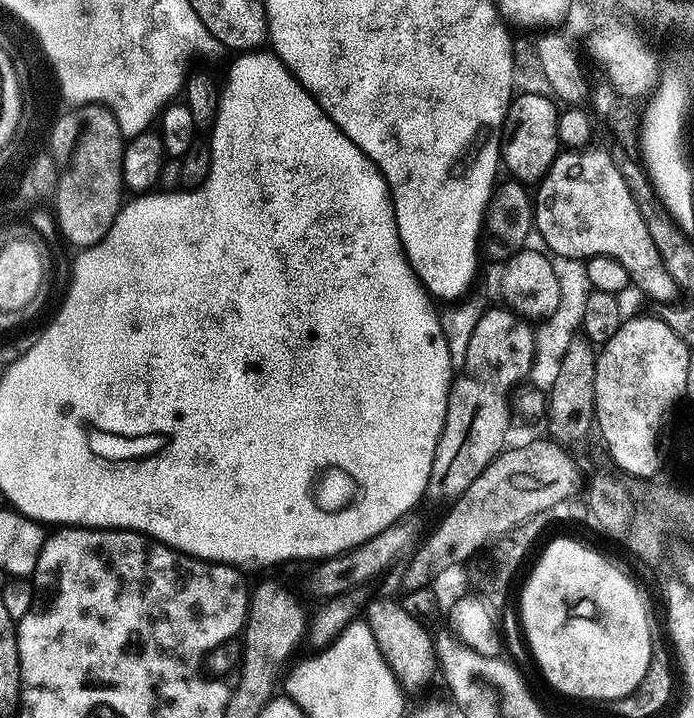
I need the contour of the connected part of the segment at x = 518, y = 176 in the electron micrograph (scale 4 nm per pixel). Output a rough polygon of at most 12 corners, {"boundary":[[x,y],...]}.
{"boundary":[[551,95],[508,105],[502,164],[525,186],[560,155]]}

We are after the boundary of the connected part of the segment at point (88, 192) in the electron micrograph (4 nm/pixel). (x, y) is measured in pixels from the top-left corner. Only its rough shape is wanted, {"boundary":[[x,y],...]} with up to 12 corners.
{"boundary":[[84,105],[55,132],[59,235],[77,249],[126,200],[126,138]]}

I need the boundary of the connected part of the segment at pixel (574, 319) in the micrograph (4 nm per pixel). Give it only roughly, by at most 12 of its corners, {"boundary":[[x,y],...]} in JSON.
{"boundary":[[551,261],[558,309],[535,327],[529,383],[551,391],[580,328],[589,276],[583,261]]}

